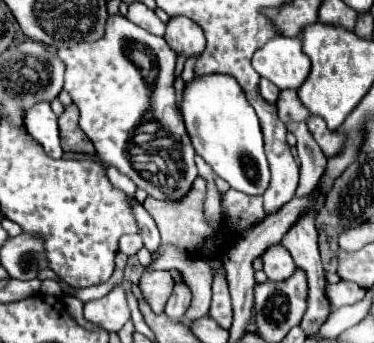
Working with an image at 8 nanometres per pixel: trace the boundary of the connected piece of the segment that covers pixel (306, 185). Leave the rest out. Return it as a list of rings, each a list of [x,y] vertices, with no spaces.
[[[306,122],[302,124],[286,124],[286,128],[296,136],[298,144],[298,158],[300,158],[300,184],[296,190],[296,196],[304,196],[308,192],[314,190],[314,186],[318,184],[318,180],[322,178],[322,172],[326,170],[326,156],[322,154],[322,150],[318,148],[316,140],[310,136]]]

